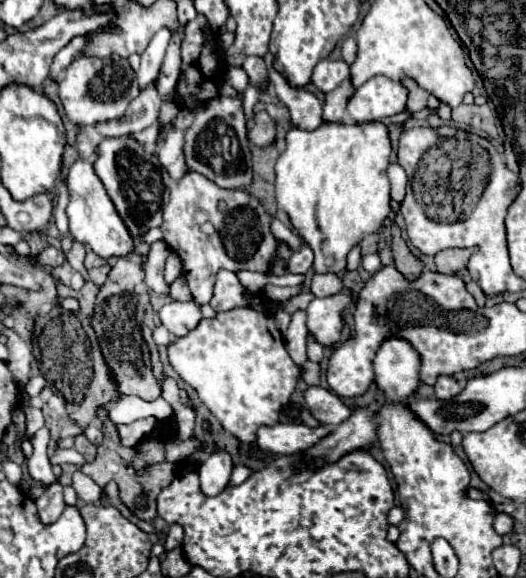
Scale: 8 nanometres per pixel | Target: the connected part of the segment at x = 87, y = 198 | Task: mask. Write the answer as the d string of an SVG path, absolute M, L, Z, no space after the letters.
M77 159L73 163L67 175L67 191L69 191L67 217L69 217L69 233L73 235L73 239L87 245L101 259L111 259L111 257L131 259L135 255L133 235L119 217L111 197L107 195L101 179L95 175L95 169L89 161Z

